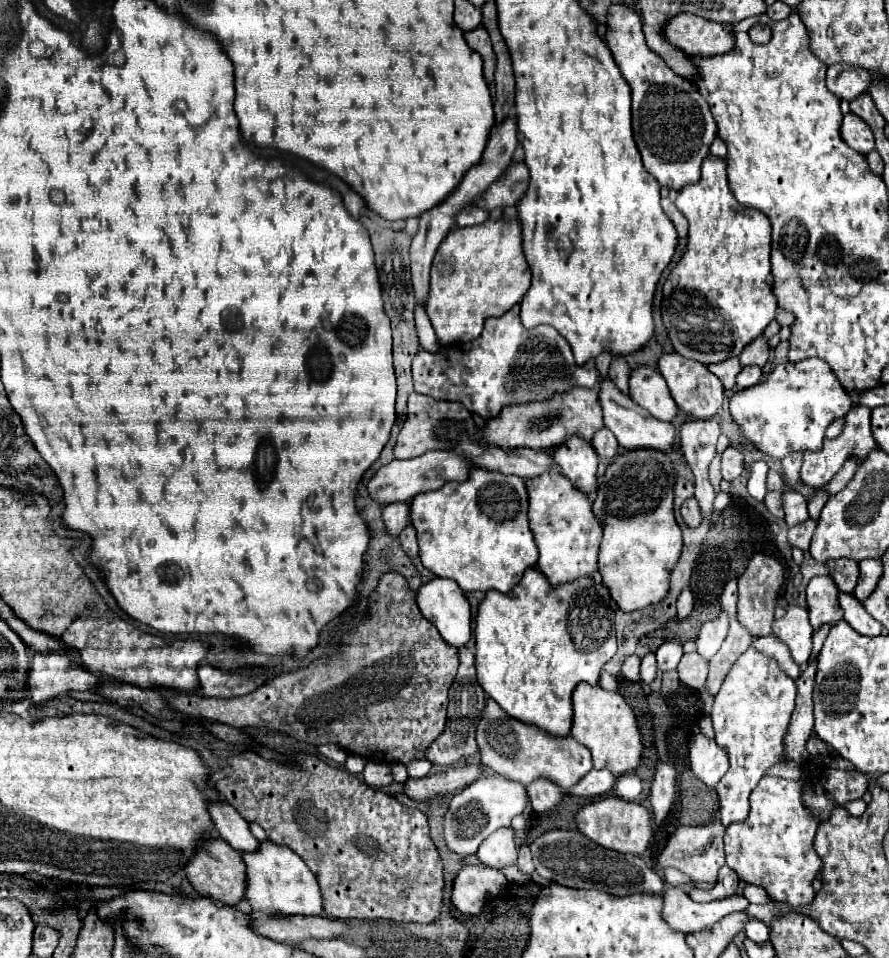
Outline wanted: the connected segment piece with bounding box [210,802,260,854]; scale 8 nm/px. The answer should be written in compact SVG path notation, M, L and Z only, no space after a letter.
M228 802L210 804L210 816L216 824L220 838L226 840L240 854L256 852L260 848L260 842L252 836L248 822Z

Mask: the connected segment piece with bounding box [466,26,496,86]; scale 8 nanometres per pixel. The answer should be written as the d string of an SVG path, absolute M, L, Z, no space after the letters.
M482 26L476 28L476 30L472 30L472 32L466 32L466 42L482 56L482 60L484 60L484 76L486 76L486 82L492 86L492 84L494 84L496 56L494 56L494 50L492 50L488 32L486 32Z

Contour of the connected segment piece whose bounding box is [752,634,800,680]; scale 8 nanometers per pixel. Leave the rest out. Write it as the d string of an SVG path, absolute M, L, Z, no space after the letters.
M770 634L770 636L764 636L764 638L754 638L752 646L756 646L762 654L774 658L774 660L778 662L778 666L780 666L792 680L796 680L796 678L800 676L800 666L792 660L790 650L788 650L784 644L780 644L778 640L774 640L772 634Z

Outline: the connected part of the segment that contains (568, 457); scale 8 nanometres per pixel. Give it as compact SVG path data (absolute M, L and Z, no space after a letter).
M570 438L564 448L554 452L554 460L560 466L560 472L582 494L588 496L598 490L598 456L592 444L586 444L582 438Z

